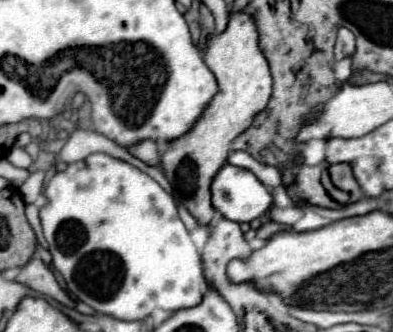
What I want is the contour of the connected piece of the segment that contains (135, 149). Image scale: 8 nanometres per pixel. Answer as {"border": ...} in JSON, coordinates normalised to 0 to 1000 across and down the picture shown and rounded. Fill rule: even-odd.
{"border":[[[359,425],[354,437],[338,437],[328,455],[379,497],[405,491],[405,443],[394,425]]]}

